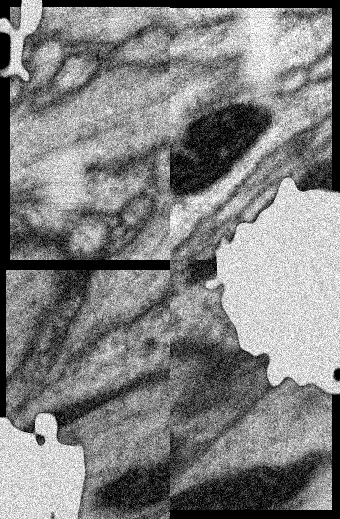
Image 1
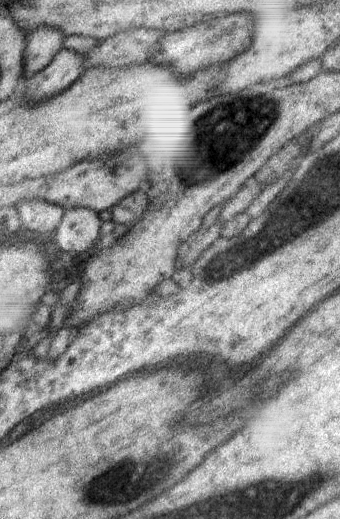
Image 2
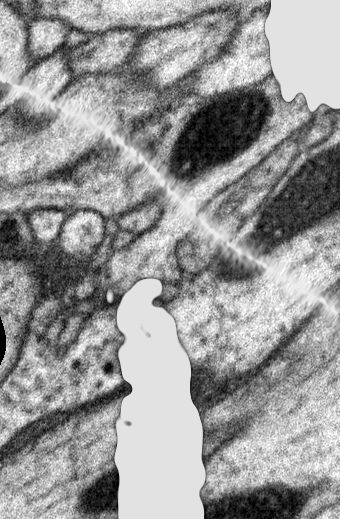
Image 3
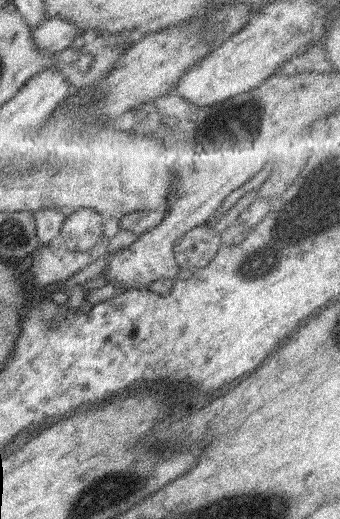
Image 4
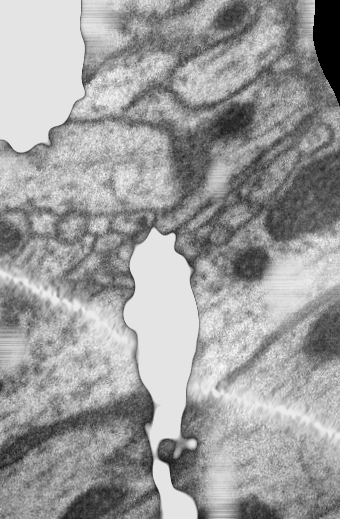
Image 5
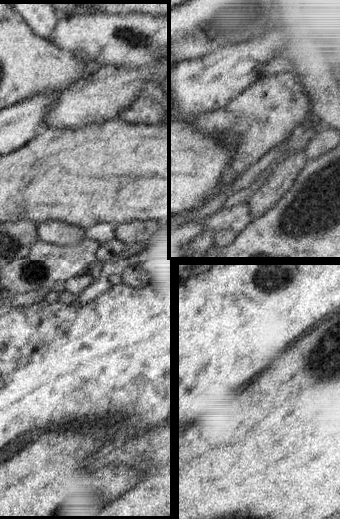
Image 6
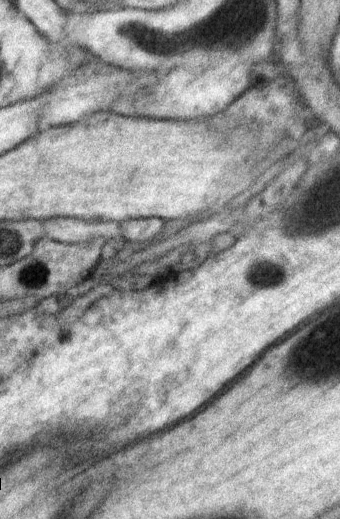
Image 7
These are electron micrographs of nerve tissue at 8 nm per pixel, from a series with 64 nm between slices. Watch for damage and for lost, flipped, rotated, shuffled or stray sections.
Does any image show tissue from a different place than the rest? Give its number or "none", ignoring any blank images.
none

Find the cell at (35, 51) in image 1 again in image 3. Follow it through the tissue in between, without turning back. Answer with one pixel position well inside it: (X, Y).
(44, 37)

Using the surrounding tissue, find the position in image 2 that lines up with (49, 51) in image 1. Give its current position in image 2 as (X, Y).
(39, 44)

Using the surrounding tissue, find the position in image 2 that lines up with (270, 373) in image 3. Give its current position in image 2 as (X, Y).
(265, 369)

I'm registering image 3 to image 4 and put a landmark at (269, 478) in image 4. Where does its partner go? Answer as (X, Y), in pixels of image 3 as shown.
(269, 482)

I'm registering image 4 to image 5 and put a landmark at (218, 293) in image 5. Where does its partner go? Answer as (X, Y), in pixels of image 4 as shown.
(229, 296)

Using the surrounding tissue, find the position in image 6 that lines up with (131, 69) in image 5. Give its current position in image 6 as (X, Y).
(134, 75)

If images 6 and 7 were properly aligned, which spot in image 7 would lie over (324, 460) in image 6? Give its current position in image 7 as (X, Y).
(315, 455)

